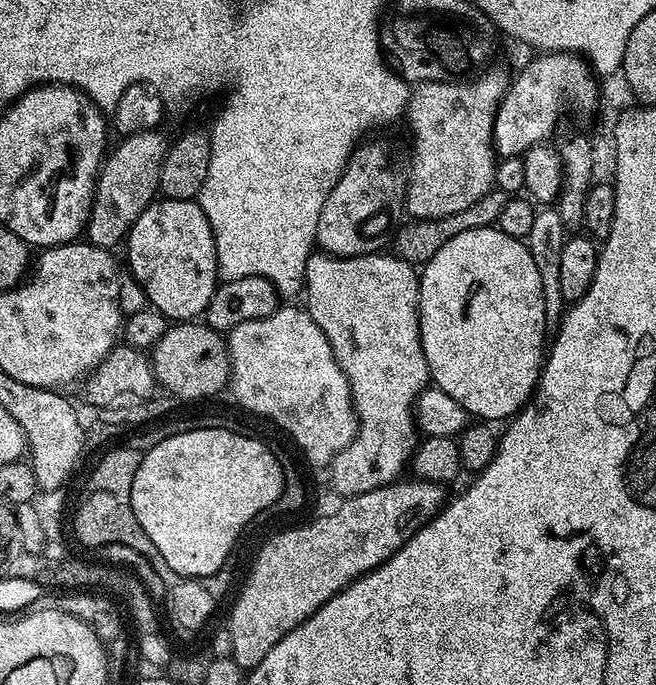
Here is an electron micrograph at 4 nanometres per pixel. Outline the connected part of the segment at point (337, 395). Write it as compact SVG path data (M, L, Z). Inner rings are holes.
M281 305L273 315L251 319L232 328L226 341L231 360L230 391L236 395L235 403L244 412L252 416L265 416L278 427L285 428L314 467L327 469L333 458L350 446L356 436L358 421L346 374L342 366L338 366L329 340L307 309Z

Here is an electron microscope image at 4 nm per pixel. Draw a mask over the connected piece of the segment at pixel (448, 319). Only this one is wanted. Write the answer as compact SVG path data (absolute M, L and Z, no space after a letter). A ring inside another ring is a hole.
M498 227L479 228L478 230L466 230L458 234L458 238L450 238L434 258L423 265L419 273L420 278L420 341L422 350L426 354L428 363L428 375L431 383L440 388L454 402L461 404L468 412L469 417L479 418L484 422L492 420L507 421L516 415L529 400L536 390L536 384L540 381L540 370L544 367L546 359L546 338L544 342L544 328L549 327L544 309L544 295L542 294L542 278L538 275L538 266L534 266L534 258L530 258L530 250L524 240L514 238L510 234L502 234Z

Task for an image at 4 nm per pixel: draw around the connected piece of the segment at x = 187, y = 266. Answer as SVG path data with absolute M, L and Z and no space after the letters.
M153 200L128 231L127 248L127 271L146 290L153 309L172 322L192 322L203 317L216 289L218 273L214 234L196 200Z

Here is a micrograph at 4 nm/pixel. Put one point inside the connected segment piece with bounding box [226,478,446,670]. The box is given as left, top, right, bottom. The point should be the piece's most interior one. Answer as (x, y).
(296, 572)

